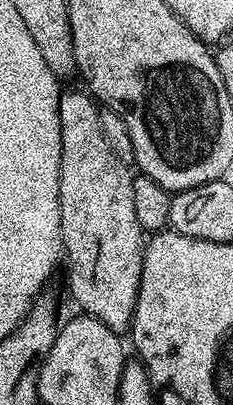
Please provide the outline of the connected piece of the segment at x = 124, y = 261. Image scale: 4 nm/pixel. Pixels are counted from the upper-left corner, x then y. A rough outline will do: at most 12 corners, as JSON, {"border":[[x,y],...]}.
{"border":[[65,90],[60,227],[70,293],[122,335],[140,291],[135,174],[100,106]]}

